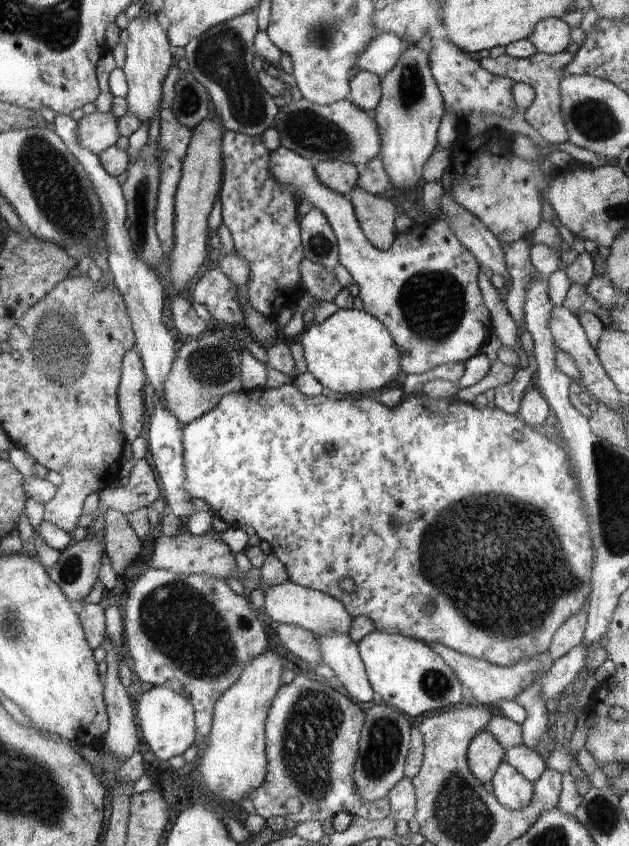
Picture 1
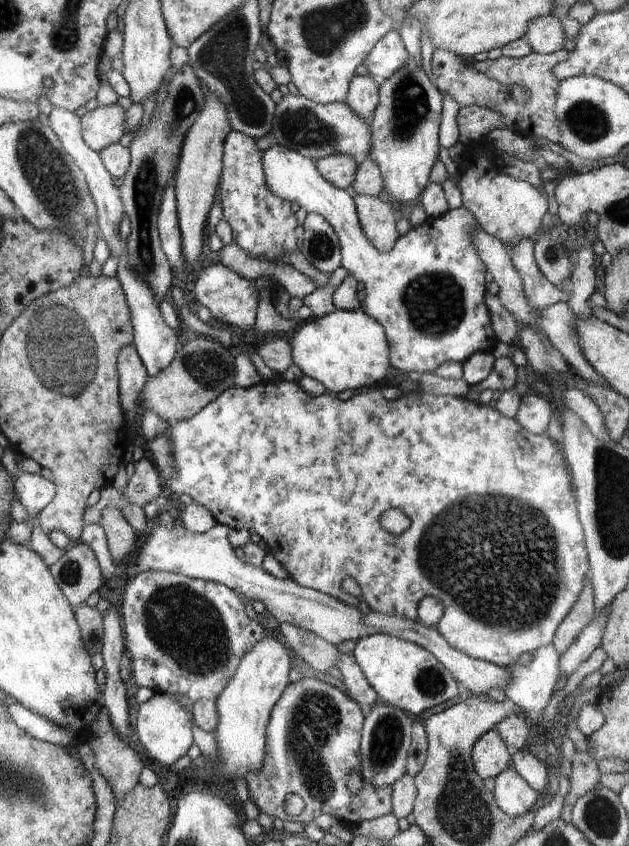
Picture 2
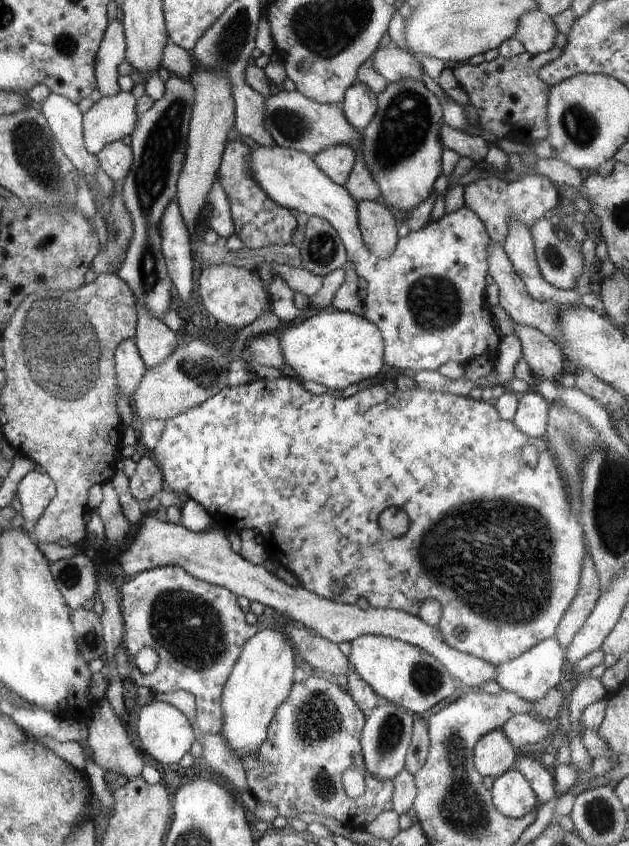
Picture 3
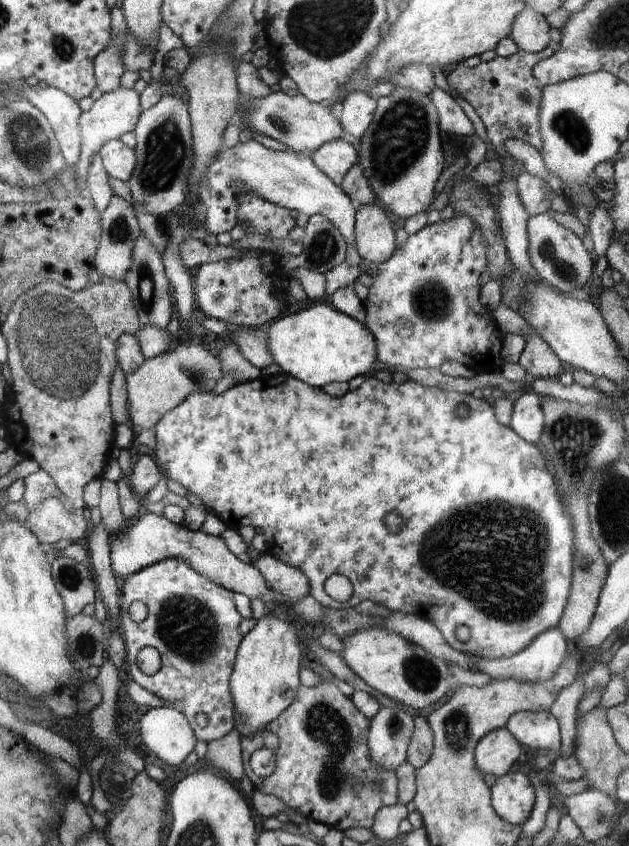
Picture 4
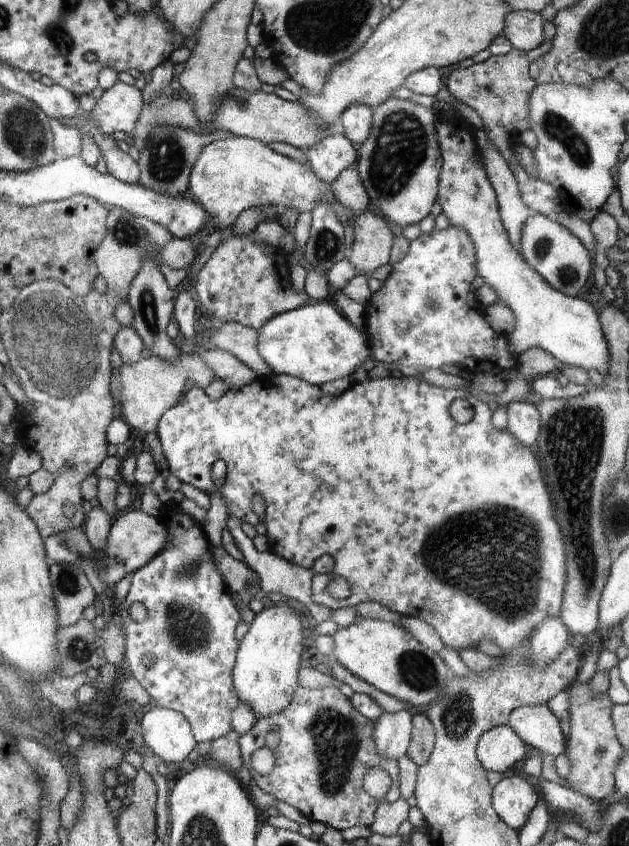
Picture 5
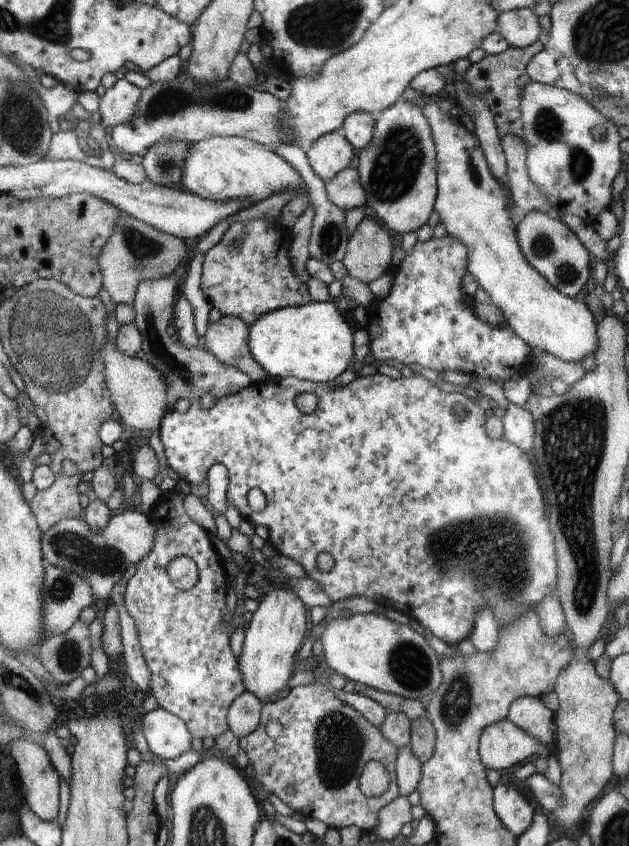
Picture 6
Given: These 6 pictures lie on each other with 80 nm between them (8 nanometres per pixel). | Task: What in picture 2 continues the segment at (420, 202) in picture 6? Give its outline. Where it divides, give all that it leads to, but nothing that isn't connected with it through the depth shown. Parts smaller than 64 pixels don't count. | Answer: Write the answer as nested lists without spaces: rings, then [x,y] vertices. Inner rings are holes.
[[[410,56],[379,86],[371,75],[356,74],[350,81],[345,102],[360,118],[370,120],[372,150],[369,157],[379,168],[386,190],[398,202],[416,200],[430,183],[430,171],[442,150],[438,130],[443,94]]]

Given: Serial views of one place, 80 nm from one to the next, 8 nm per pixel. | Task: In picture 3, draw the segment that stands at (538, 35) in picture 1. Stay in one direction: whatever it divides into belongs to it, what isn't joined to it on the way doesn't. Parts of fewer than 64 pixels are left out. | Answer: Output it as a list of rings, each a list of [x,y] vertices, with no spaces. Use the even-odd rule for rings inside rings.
[[[540,9],[521,16],[514,38],[518,39],[526,51],[532,54],[548,52],[554,47],[554,38],[558,34],[553,17]]]

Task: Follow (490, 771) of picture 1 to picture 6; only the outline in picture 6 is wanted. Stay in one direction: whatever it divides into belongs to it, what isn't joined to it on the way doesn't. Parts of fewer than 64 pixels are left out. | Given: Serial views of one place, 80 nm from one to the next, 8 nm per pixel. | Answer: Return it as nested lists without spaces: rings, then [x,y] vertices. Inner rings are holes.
[[[506,718],[484,728],[479,752],[486,768],[493,768],[500,773],[510,766],[524,762],[532,754],[550,756],[545,747]]]

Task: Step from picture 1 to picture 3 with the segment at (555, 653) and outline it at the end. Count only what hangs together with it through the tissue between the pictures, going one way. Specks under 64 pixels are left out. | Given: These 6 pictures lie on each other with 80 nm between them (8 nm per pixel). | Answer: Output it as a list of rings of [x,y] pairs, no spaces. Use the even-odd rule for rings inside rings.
[[[587,552],[577,595],[574,597],[572,604],[568,607],[566,614],[562,617],[556,629],[556,635],[561,637],[563,644],[566,644],[569,638],[575,636],[584,626],[586,619],[594,610],[600,595],[600,583],[596,567]]]

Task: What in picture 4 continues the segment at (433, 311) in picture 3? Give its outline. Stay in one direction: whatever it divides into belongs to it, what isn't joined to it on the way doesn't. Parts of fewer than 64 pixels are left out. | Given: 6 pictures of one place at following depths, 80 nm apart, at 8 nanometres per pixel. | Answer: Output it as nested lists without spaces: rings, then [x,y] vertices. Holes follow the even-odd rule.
[[[254,139],[250,142],[239,142],[232,148],[224,146],[211,161],[194,190],[206,208],[204,224],[211,234],[231,232],[233,226],[237,225],[239,194],[244,191],[252,191],[264,200],[295,214],[302,212],[310,217],[325,216],[341,232],[347,244],[355,244],[356,205],[304,153],[292,149],[275,151]],[[454,215],[448,220],[440,220],[437,223],[426,225],[417,233],[408,235],[407,242],[402,248],[395,249],[394,254],[386,261],[380,264],[367,263],[362,261],[359,264],[360,270],[365,274],[372,276],[373,284],[369,286],[369,293],[364,300],[366,309],[365,325],[372,332],[376,341],[377,359],[397,369],[438,369],[444,361],[456,361],[469,366],[476,372],[491,373],[502,368],[504,362],[499,355],[502,344],[502,332],[497,328],[492,312],[480,303],[480,274],[487,270],[487,246],[483,241],[483,234],[479,228],[473,223],[468,215]]]

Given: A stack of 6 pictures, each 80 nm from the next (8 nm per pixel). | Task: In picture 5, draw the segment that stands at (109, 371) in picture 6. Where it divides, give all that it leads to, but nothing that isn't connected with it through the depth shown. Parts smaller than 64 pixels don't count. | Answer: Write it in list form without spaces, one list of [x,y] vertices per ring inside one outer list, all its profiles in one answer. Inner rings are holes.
[[[180,353],[173,361],[152,355],[142,358],[137,363],[123,362],[119,379],[122,420],[126,421],[130,428],[148,433],[156,432],[162,415],[177,404],[178,398],[185,390],[190,386],[206,388],[215,379],[215,374],[208,362],[202,360],[198,353]]]

